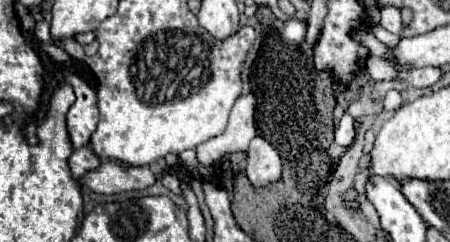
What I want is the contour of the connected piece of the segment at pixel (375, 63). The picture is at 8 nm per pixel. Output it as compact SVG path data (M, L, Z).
M375 56L365 58L365 68L367 68L369 76L375 80L393 80L397 74L389 62L383 62L381 58L375 58Z

